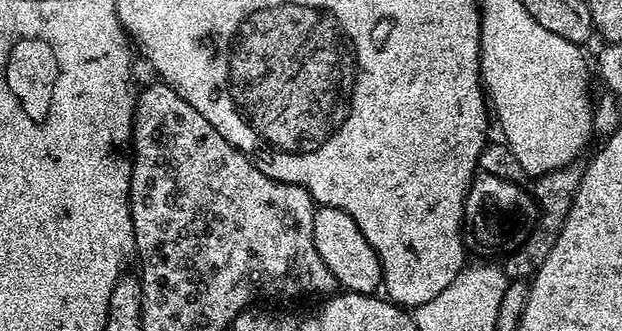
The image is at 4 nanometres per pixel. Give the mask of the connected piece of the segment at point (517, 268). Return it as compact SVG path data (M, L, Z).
M571 164L549 171L547 174L538 176L533 183L535 186L532 187L532 195L537 203L537 222L533 230L510 250L512 252L504 262L505 272L510 280L533 279L540 264L544 264L544 260L548 260L548 256L552 252L552 244L556 244L556 236L560 236L560 232L564 228L566 217L572 208L578 185L583 176L583 171L579 167L577 170L576 167L577 165Z

